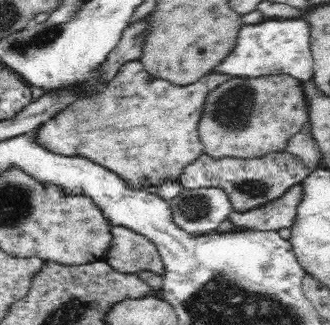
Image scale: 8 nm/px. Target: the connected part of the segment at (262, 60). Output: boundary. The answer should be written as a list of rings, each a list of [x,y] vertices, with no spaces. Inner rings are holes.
[[[305,17],[284,20],[264,20],[259,24],[244,25],[237,49],[216,71],[237,77],[288,77],[302,86],[310,81],[314,59],[311,51],[313,24]]]

